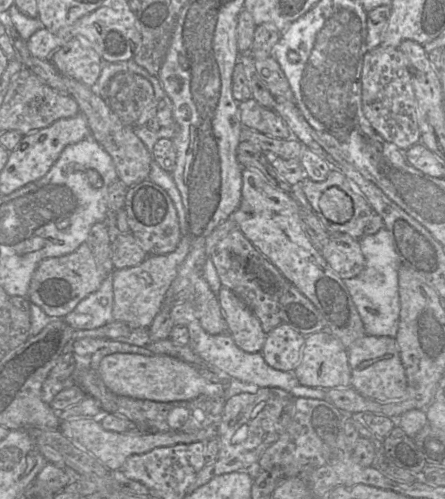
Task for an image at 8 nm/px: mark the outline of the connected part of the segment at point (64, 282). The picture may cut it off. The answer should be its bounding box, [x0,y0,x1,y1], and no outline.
[28,242,106,318]

